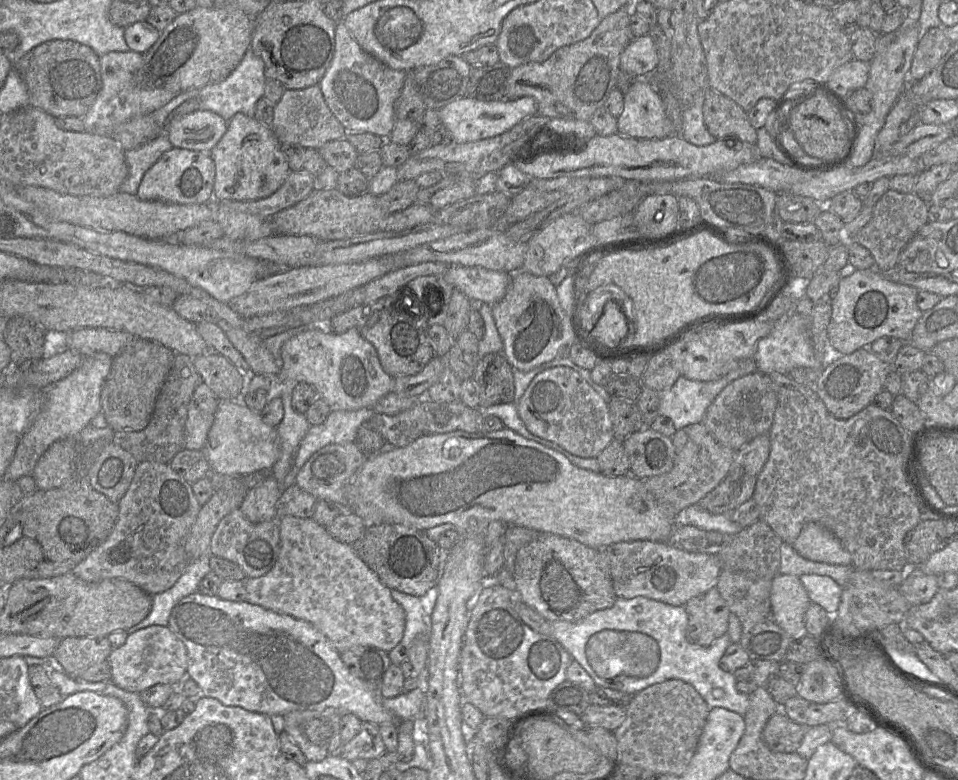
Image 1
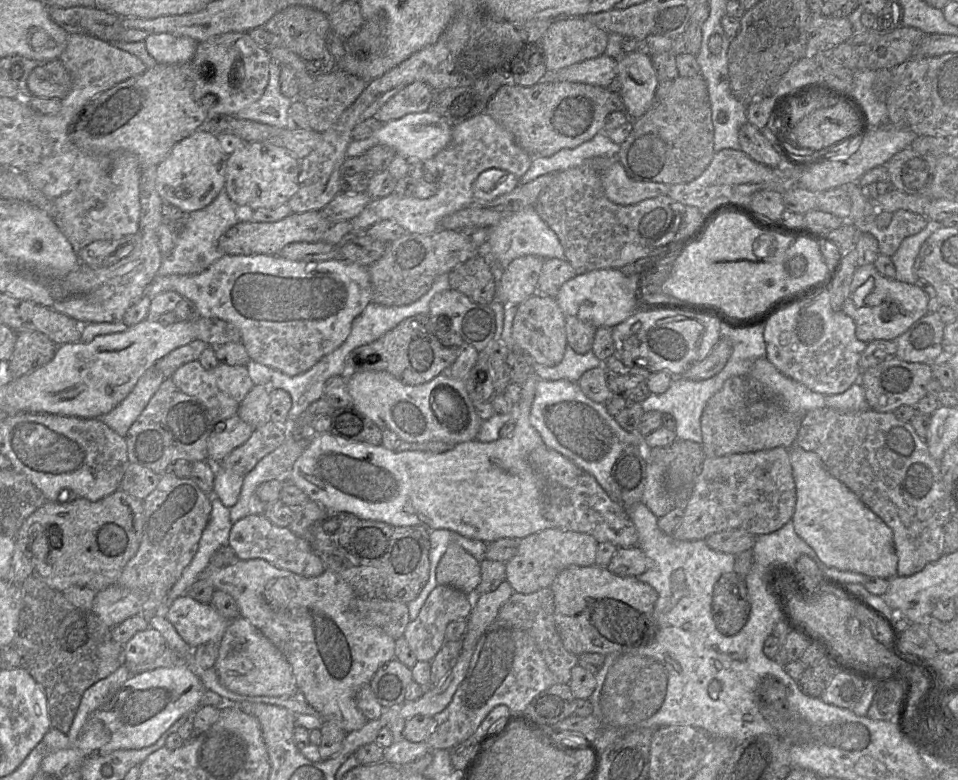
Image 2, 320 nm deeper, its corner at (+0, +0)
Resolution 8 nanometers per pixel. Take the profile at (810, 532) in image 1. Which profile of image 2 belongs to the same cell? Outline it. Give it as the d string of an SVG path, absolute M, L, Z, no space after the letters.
M793 444L789 458L796 488L796 504L791 521L796 534L826 566L891 579L897 575L893 532L846 485L833 477L820 457Z

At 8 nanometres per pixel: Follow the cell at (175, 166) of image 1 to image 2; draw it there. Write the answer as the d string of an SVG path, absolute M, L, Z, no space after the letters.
M199 129L179 141L157 166L156 189L162 201L186 214L204 209L224 191L227 158L214 131Z

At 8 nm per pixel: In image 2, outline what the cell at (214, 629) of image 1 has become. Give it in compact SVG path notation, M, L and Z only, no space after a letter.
M188 594L175 599L165 617L191 648L209 643L219 643L232 621L219 614L212 605L202 604Z

